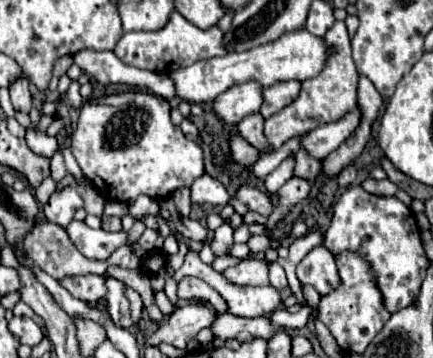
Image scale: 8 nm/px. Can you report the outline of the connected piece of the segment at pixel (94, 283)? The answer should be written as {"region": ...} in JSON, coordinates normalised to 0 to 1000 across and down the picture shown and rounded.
{"region":[[[171,768],[134,785],[166,830],[199,841],[199,846],[222,846],[245,824],[245,796],[236,768]]]}

